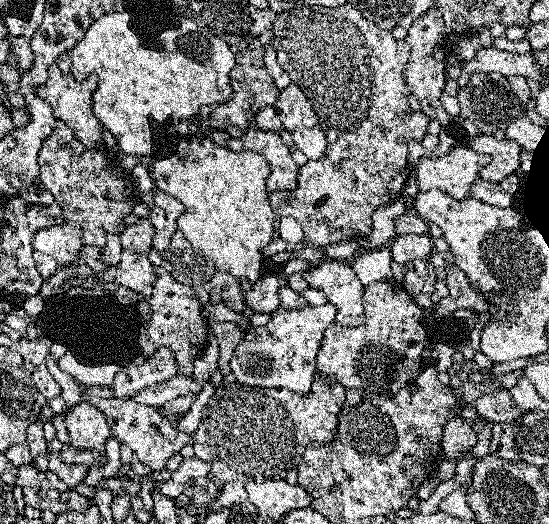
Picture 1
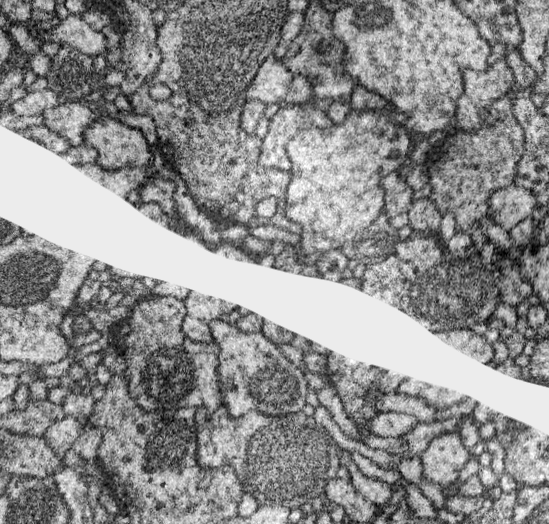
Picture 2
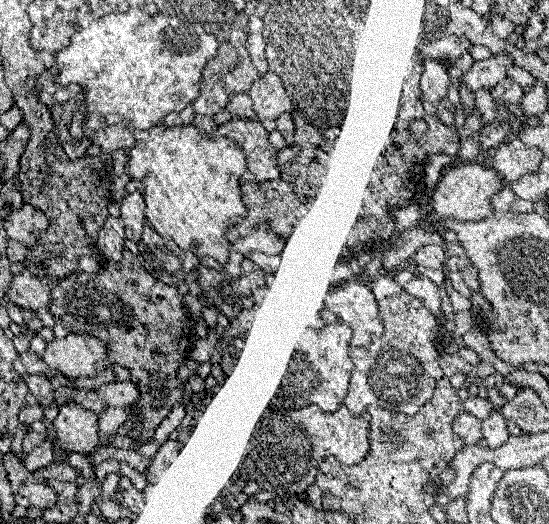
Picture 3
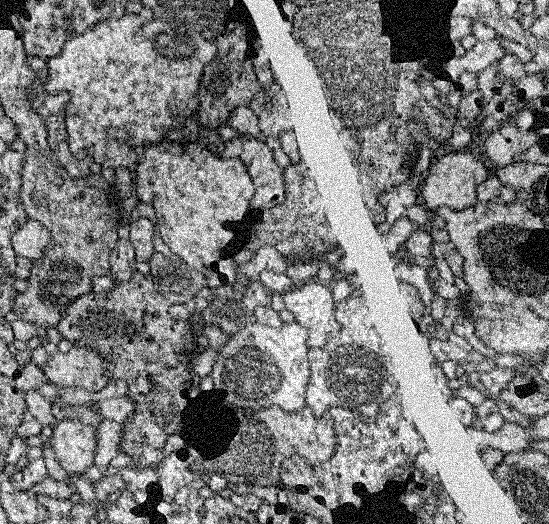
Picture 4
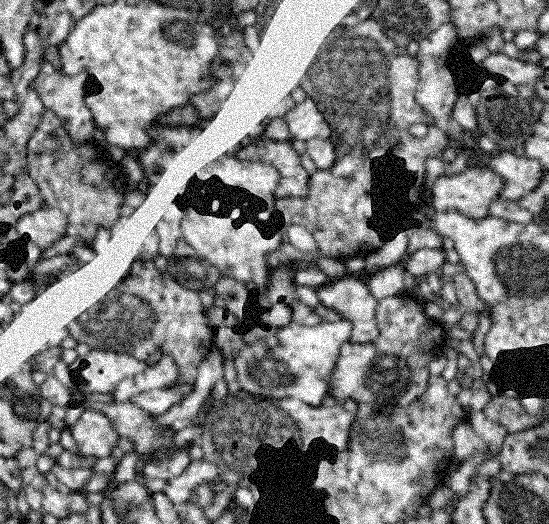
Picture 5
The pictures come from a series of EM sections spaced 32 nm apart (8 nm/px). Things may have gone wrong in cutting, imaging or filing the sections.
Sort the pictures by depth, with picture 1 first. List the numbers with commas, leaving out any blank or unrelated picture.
1, 5, 2, 3, 4

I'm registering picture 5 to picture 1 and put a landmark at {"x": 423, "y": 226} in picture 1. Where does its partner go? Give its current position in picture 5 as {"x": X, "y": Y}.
{"x": 438, "y": 240}

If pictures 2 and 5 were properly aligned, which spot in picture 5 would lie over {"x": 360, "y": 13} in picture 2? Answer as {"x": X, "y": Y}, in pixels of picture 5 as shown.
{"x": 189, "y": 30}

